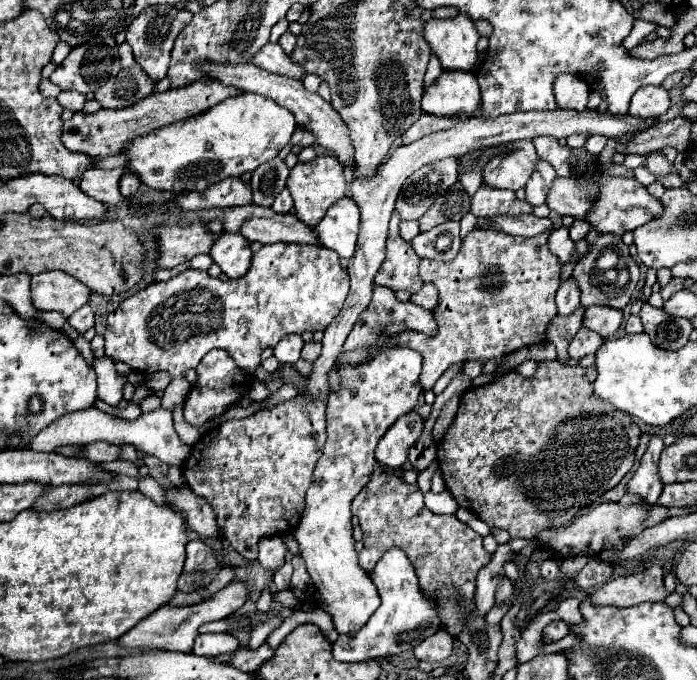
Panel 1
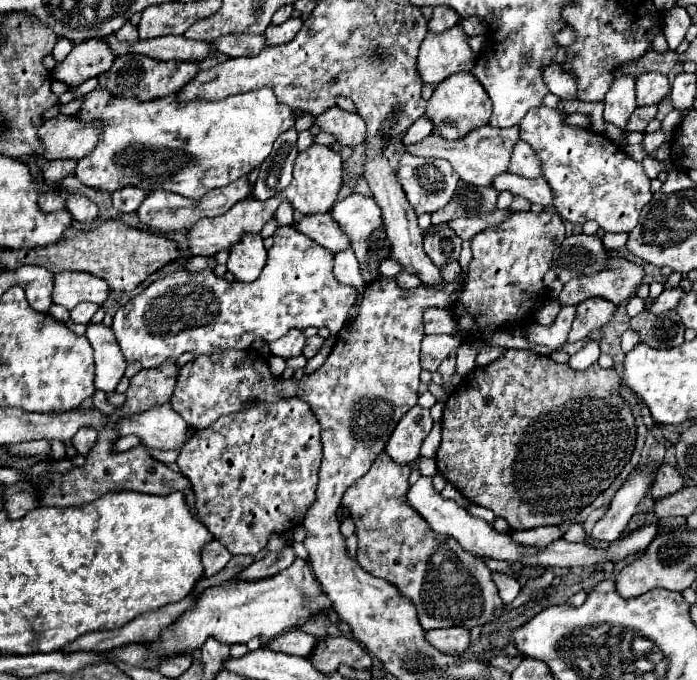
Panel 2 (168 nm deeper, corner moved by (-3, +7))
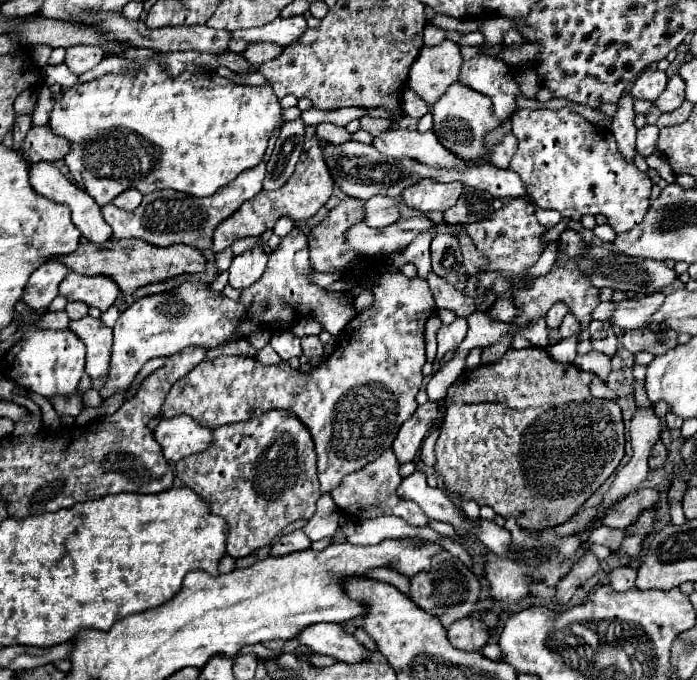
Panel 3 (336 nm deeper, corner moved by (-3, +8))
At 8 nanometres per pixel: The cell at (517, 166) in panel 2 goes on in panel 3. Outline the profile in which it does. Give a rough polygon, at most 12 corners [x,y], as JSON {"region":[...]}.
{"region":[[453,82],[431,108],[433,132],[461,160],[507,168],[517,138],[501,126],[491,100]]}

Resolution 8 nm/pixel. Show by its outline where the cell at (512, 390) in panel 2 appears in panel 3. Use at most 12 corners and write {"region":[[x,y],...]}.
{"region":[[509,350],[447,390],[435,472],[527,530],[625,454],[593,374]]}

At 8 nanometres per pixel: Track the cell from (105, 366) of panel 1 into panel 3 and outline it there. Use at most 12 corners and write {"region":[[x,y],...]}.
{"region":[[85,316],[69,330],[87,348],[85,370],[91,378],[109,372],[113,332]]}

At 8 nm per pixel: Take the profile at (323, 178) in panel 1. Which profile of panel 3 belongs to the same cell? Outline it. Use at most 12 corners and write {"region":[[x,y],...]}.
{"region":[[315,126],[279,190],[261,190],[213,234],[213,252],[261,236],[283,216],[309,220],[333,178]]}

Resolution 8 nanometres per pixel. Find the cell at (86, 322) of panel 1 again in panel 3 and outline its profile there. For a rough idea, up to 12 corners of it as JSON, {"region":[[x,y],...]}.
{"region":[[69,302],[65,312],[71,320],[87,316],[89,306],[83,302]]}

